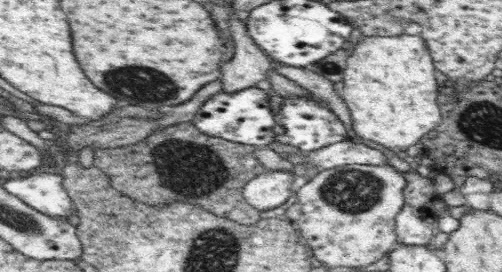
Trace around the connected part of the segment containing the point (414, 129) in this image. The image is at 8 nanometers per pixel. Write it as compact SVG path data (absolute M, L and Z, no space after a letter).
M405 33L400 35L372 35L372 38L366 38L366 40L362 40L360 44L355 45L356 48L354 48L354 52L350 54L350 58L346 58L346 66L344 72L342 72L344 88L338 92L351 115L354 132L356 132L358 138L364 139L364 141L372 141L372 143L376 143L376 145L382 145L382 147L390 149L392 153L404 155L410 146L421 141L424 134L428 134L432 128L436 128L442 124L443 117L437 102L439 98L439 83L437 82L438 71L436 70L431 53L421 36L408 35Z

